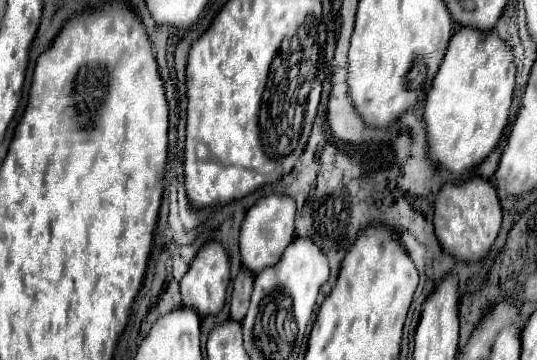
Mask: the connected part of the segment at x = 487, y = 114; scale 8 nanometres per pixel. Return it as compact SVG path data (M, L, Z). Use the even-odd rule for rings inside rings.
M460 27L452 35L448 51L444 55L444 63L440 65L436 79L432 81L432 89L428 91L426 105L424 105L424 121L428 131L428 155L432 161L460 175L470 167L482 163L482 159L490 155L490 151L498 145L502 131L508 123L512 89L514 89L514 73L516 73L516 65L514 65L512 49L506 47L494 31L482 33L472 27Z

